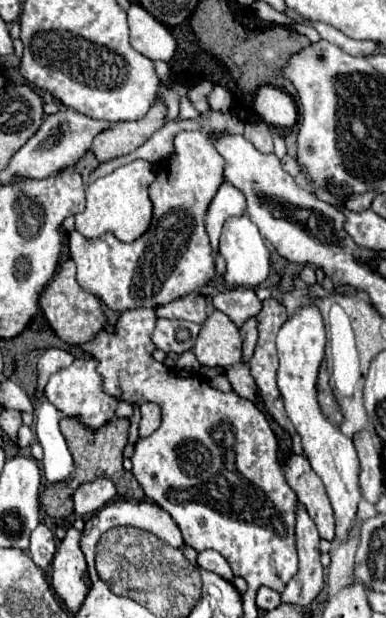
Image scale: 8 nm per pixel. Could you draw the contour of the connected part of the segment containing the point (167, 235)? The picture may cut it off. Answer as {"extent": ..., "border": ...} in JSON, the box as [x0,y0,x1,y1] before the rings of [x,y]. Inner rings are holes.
{"extent":[69,131,223,311],"border":[[[181,131],[175,137],[175,153],[157,171],[157,179],[151,183],[153,201],[153,221],[143,237],[133,243],[121,243],[111,233],[97,239],[85,239],[81,233],[73,231],[69,235],[71,259],[77,265],[77,283],[99,297],[113,311],[129,311],[139,307],[157,307],[171,303],[189,293],[201,291],[215,277],[213,249],[205,231],[205,213],[223,183],[223,157],[211,145],[209,137],[201,131]]]}

